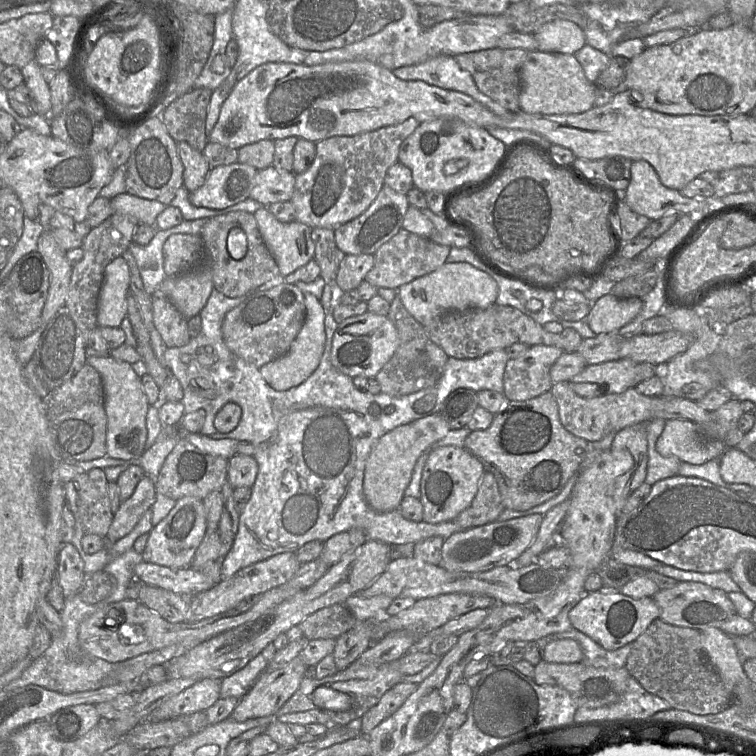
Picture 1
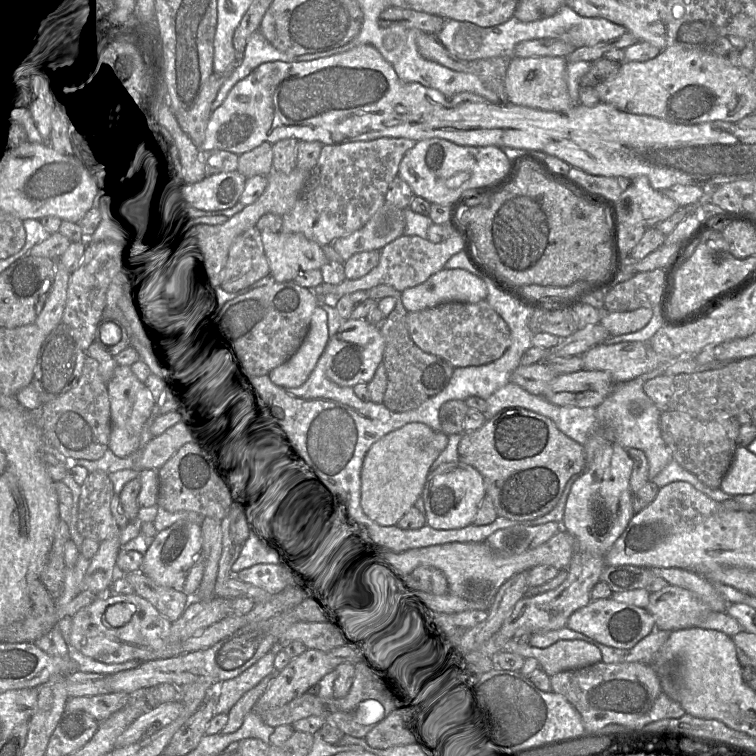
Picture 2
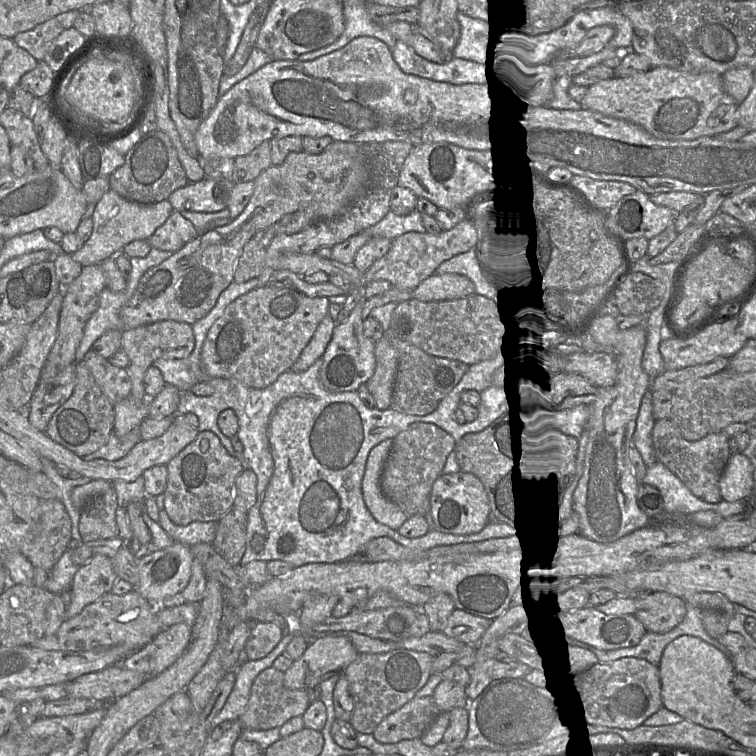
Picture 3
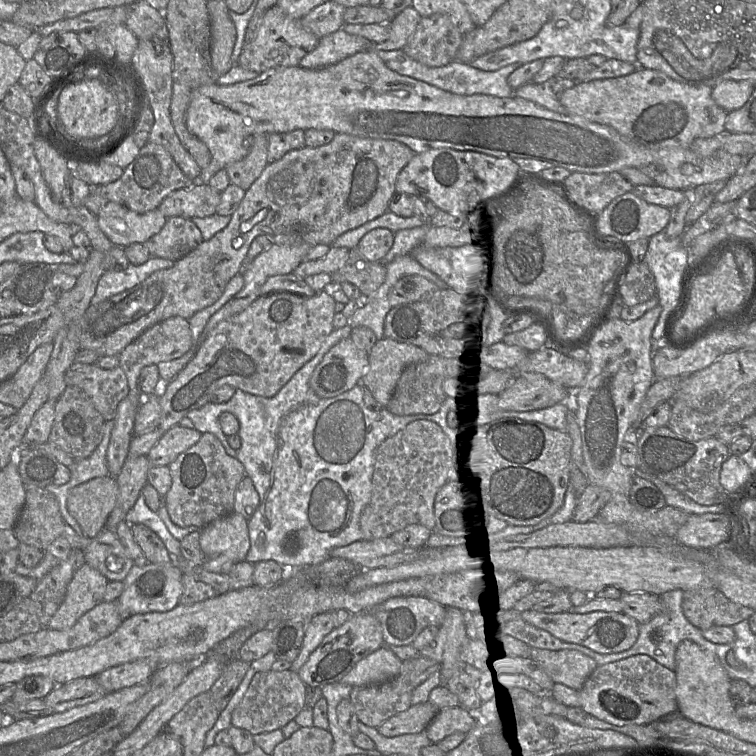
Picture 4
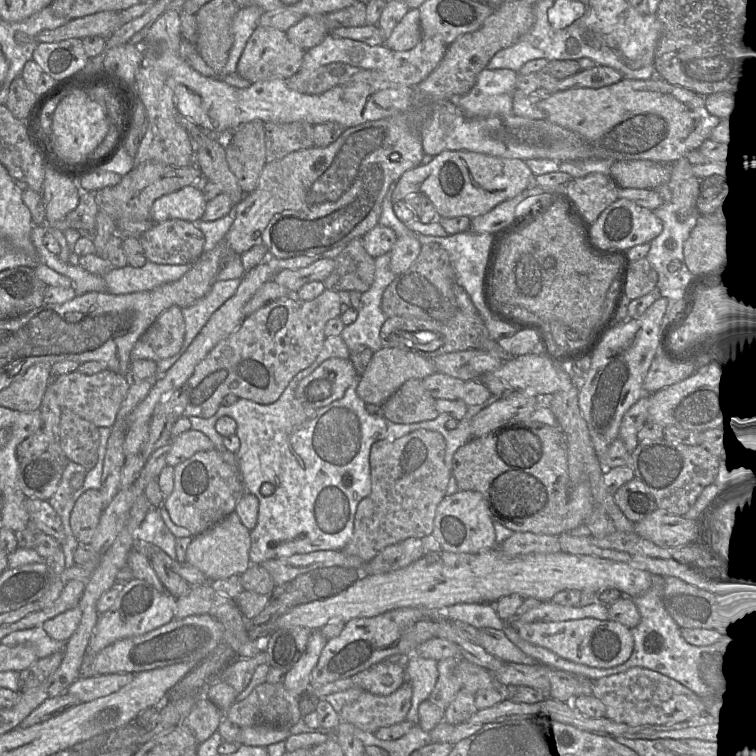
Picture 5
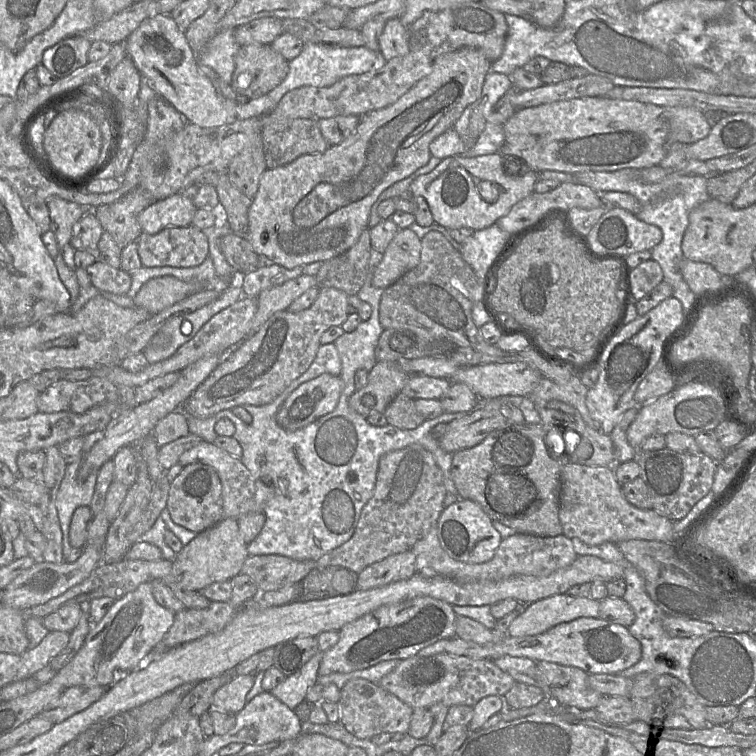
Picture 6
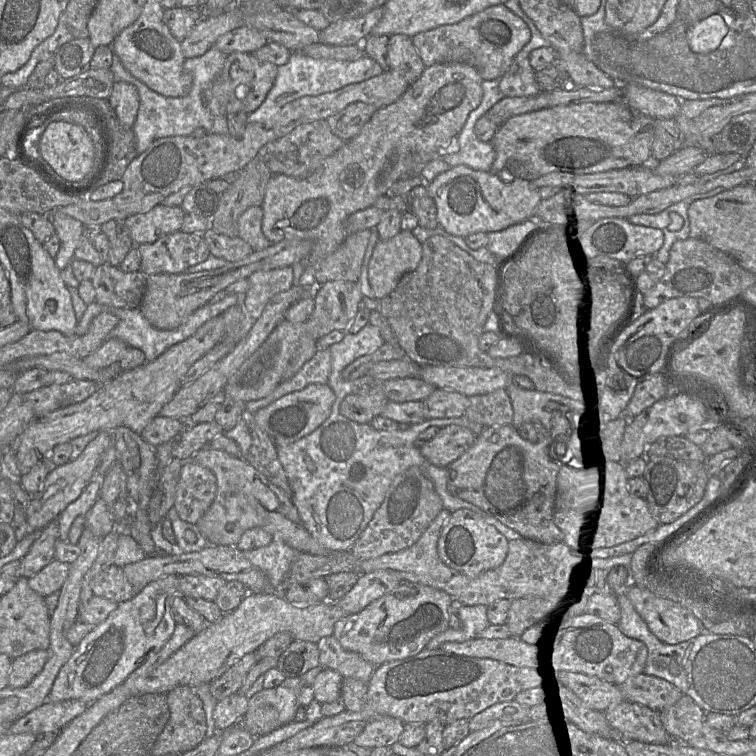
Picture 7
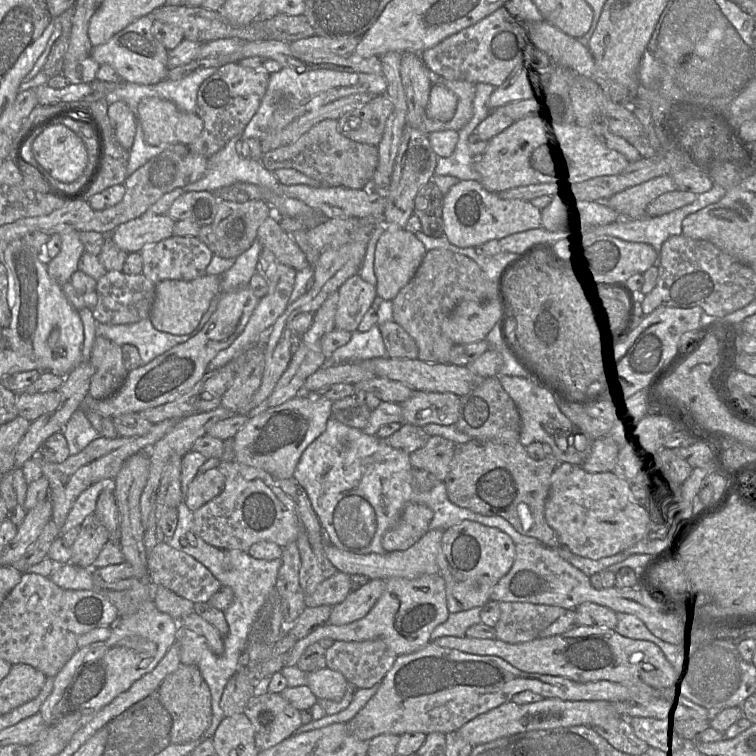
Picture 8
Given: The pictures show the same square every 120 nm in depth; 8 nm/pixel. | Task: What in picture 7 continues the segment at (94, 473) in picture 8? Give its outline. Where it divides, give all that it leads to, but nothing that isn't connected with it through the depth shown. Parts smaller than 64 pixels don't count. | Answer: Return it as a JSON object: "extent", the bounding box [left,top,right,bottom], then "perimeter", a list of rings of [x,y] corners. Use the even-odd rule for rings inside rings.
{"extent":[18,519,59,577],"perimeter":[[[57,519],[50,522],[39,532],[31,548],[20,560],[18,577],[31,577],[54,559],[55,546],[59,540]]]}

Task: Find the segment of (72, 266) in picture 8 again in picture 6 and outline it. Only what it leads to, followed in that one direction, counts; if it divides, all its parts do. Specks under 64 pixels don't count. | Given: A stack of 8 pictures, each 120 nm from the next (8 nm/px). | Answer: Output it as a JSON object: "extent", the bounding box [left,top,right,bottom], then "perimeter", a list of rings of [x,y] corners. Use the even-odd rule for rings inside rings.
{"extent":[46,197,85,246],"perimeter":[[[53,197],[46,203],[50,215],[50,230],[55,234],[58,246],[70,243],[73,225],[83,216],[85,208],[79,204],[59,197]]]}

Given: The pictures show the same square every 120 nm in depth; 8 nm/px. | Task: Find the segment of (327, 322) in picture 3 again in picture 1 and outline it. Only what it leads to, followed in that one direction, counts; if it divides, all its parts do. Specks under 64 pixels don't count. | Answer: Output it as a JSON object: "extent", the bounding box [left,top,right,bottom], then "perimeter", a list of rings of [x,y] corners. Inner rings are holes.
{"extent":[260,293,326,391],"perimeter":[[[304,293],[304,297],[306,305],[306,319],[299,334],[284,355],[268,362],[260,368],[260,372],[264,380],[277,391],[288,390],[307,380],[307,378],[309,378],[310,375],[317,369],[323,354],[326,342],[326,311],[321,304],[320,299],[313,294]]]}

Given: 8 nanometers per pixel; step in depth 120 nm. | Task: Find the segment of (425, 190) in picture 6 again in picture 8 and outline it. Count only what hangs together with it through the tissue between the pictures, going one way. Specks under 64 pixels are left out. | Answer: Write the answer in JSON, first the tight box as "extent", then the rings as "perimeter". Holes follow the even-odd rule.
{"extent":[443,181,542,248],"perimeter":[[[459,181],[444,195],[443,234],[459,248],[482,245],[509,235],[542,227],[541,210],[530,201],[507,200],[487,191],[479,181]]]}

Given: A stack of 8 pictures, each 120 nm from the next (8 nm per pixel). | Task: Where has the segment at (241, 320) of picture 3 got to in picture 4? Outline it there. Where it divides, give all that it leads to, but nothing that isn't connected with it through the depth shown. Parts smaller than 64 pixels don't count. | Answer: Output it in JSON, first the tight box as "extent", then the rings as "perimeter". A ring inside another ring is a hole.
{"extent":[158,290,335,434],"perimeter":[[[323,290],[313,297],[302,297],[291,293],[264,295],[255,299],[241,313],[220,322],[199,346],[192,360],[160,391],[161,417],[158,429],[164,434],[190,411],[210,402],[211,395],[224,385],[256,396],[273,397],[317,354],[323,342],[334,330],[335,302],[330,290]]]}

